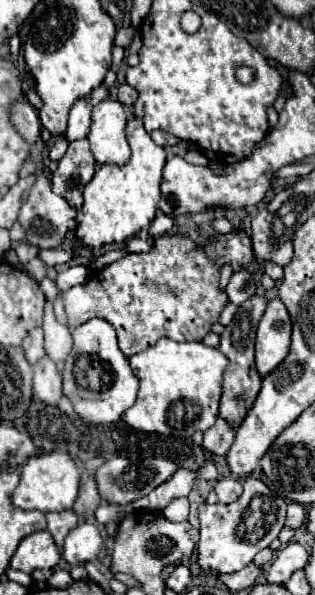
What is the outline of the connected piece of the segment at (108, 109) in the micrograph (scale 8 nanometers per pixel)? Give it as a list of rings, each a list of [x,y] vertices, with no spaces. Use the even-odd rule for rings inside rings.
[[[103,99],[91,111],[89,143],[97,163],[127,163],[131,149],[125,139],[125,111],[119,101]]]

